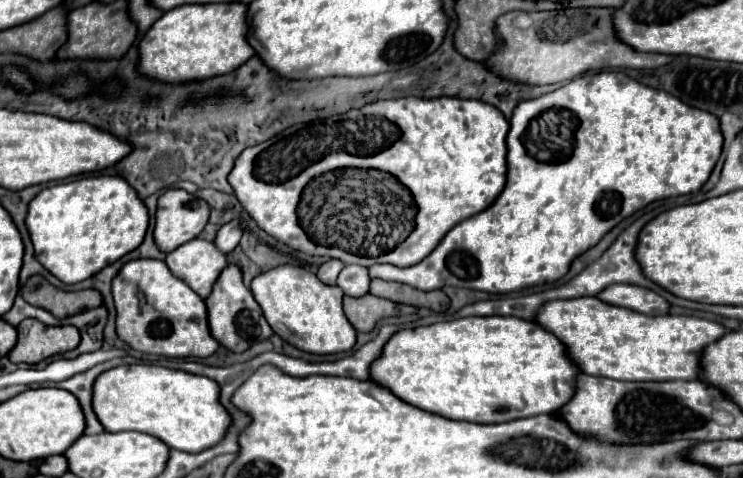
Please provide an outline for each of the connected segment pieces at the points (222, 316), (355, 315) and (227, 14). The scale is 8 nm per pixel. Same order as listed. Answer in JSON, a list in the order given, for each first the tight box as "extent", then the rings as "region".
[{"extent":[206,263,272,353],"region":[[[228,263],[222,269],[218,281],[214,283],[214,289],[212,289],[210,297],[206,299],[206,305],[208,305],[210,331],[212,331],[214,339],[218,337],[218,343],[222,343],[224,347],[228,347],[234,353],[242,353],[252,343],[258,343],[258,341],[268,339],[272,335],[272,329],[266,323],[260,305],[252,297],[250,289],[242,283],[242,271],[240,271],[240,267],[234,265],[234,263]]]},{"extent":[344,295,398,333],"region":[[[364,295],[364,297],[344,297],[344,313],[352,327],[360,333],[368,333],[374,329],[378,319],[390,317],[398,313],[398,305],[394,301],[376,297],[376,295]]]},{"extent":[138,3,254,83],"region":[[[210,3],[180,5],[166,11],[144,35],[138,45],[138,73],[160,83],[204,81],[238,69],[254,55],[246,41],[246,5],[244,3]]]}]

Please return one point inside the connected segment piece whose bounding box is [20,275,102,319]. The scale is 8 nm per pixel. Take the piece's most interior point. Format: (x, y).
(37, 291)

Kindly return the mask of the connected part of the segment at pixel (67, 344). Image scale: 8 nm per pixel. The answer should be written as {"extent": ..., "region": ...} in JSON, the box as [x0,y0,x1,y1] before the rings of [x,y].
{"extent":[8,319,80,363],"region":[[[24,319],[18,325],[18,343],[8,353],[12,363],[38,363],[50,355],[74,349],[80,343],[76,327],[48,327],[38,319]]]}

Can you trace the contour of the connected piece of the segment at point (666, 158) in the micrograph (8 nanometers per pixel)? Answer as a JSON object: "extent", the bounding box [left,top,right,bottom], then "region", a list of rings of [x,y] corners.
{"extent":[370,71,722,293],"region":[[[620,71],[586,73],[580,77],[574,77],[572,81],[568,81],[566,85],[558,87],[552,93],[546,93],[546,95],[540,95],[536,99],[528,99],[528,101],[522,101],[520,105],[516,105],[512,119],[510,119],[510,133],[508,133],[508,181],[506,181],[506,187],[500,193],[500,197],[494,201],[494,205],[490,205],[488,209],[484,209],[482,213],[478,213],[474,217],[464,219],[454,229],[450,229],[448,235],[438,243],[438,247],[426,259],[416,263],[414,267],[406,267],[406,269],[394,267],[394,265],[370,267],[370,277],[406,283],[406,285],[412,285],[420,291],[432,291],[432,289],[442,289],[442,287],[450,285],[450,287],[478,289],[478,291],[486,291],[486,293],[512,293],[512,291],[520,291],[520,289],[530,287],[530,285],[554,283],[568,273],[570,263],[580,253],[594,247],[602,239],[604,233],[608,233],[622,219],[630,217],[634,211],[642,209],[644,205],[648,205],[652,201],[676,197],[676,195],[680,195],[680,191],[682,191],[682,195],[686,195],[686,189],[690,193],[690,187],[700,189],[708,181],[720,153],[722,153],[722,133],[720,133],[720,125],[718,125],[716,115],[712,115],[708,111],[700,111],[696,107],[690,107],[688,103],[674,99],[674,95],[670,95],[666,91],[650,89],[650,87],[626,77]]]}

